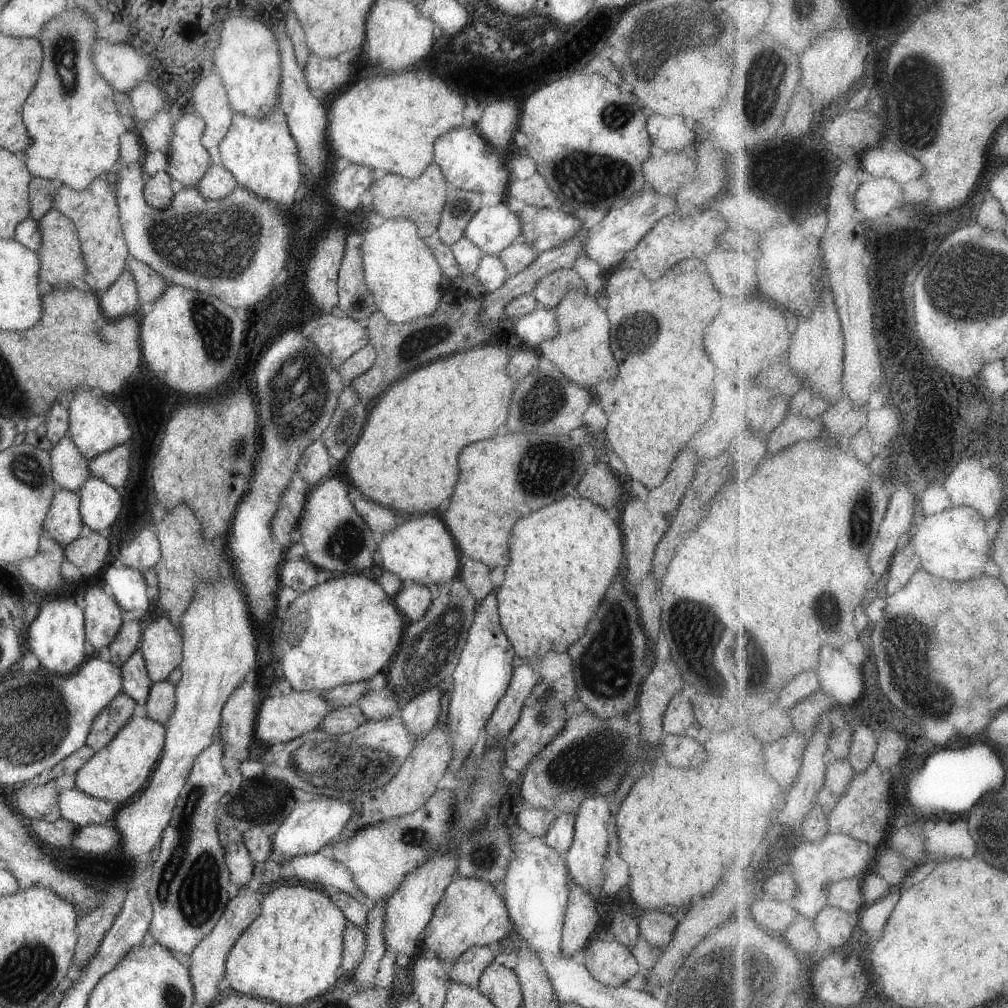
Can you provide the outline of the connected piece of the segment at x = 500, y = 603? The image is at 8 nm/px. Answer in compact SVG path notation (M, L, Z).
M576 494L566 496L561 500L556 500L550 506L534 512L528 518L522 518L514 524L513 530L509 537L509 564L506 566L504 582L495 592L497 599L497 610L499 613L499 622L502 631L511 643L515 654L522 658L529 658L532 661L541 659L548 651L553 650L557 653L565 653L568 648L579 638L584 635L588 622L593 619L597 612L601 600L604 599L608 591L612 578L615 578L618 567L624 560L623 556L623 535L617 521L613 521L607 514L606 509L599 505L593 504L590 500L577 497Z

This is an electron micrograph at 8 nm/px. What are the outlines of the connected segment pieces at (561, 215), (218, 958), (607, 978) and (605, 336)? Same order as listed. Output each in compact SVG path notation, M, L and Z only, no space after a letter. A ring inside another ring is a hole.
M525 204L514 206L521 223L520 240L538 254L573 238L583 226L578 218L564 213L560 208Z
M239 888L237 894L228 902L220 921L214 926L212 932L196 946L191 955L192 963L189 967L196 1003L204 1004L207 1007L216 998L219 998L221 991L218 984L225 978L228 956L246 928L260 916L262 900L263 895L260 892L254 892L252 888Z
M596 937L587 946L585 968L597 982L610 987L624 985L640 970L630 949L616 940L606 942Z
M569 289L561 302L555 307L555 316L557 323L557 334L551 340L542 342L538 346L538 354L548 359L555 369L559 371L568 381L578 384L584 389L593 393L595 387L602 381L612 381L616 376L616 360L610 350L610 324L607 313L600 309L597 304L597 295L588 296L588 294Z

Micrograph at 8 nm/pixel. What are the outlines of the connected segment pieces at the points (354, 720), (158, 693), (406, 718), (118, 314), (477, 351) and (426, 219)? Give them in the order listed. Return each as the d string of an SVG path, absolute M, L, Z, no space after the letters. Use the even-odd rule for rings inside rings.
M357 705L337 707L321 720L318 730L328 736L344 735L367 721Z
M169 681L153 683L145 704L147 718L166 726L167 719L173 714L175 686Z
M440 689L427 691L425 694L416 696L408 701L406 706L400 708L400 716L406 731L418 739L426 732L432 731L440 720L441 698Z
M126 269L108 290L95 292L103 316L110 321L130 317L139 310L139 297L132 274Z
M486 343L485 345L473 347L472 349L437 359L428 365L422 365L418 369L400 377L391 387L381 394L378 402L376 402L376 406L370 410L359 440L345 457L346 478L344 479L369 500L380 504L382 507L387 507L398 514L403 514L404 516L436 514L434 510L452 496L454 484L456 484L456 480L458 480L458 462L456 462L456 458L458 458L460 450L462 450L466 444L470 444L470 442L476 442L476 440L482 440L482 438L492 438L492 436L498 432L498 428L506 423L511 397L517 384L508 377L507 371L505 370L509 361L510 356L508 356L506 346Z
M432 163L425 172L416 179L408 179L394 174L387 174L381 180L374 180L369 187L374 197L370 209L383 219L407 219L417 225L418 237L430 237L437 232L442 210L446 203L446 180L441 169Z

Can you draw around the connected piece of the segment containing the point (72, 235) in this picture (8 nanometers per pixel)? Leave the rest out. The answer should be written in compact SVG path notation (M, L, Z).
M50 208L49 212L36 220L41 235L41 246L36 252L39 259L39 280L47 282L52 287L70 285L69 282L87 275L87 269L83 260L79 239L75 227L71 221L56 208Z

